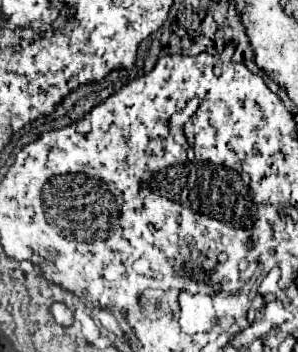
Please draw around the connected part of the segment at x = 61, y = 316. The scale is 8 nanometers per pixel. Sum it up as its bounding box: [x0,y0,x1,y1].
[51,304,73,326]

